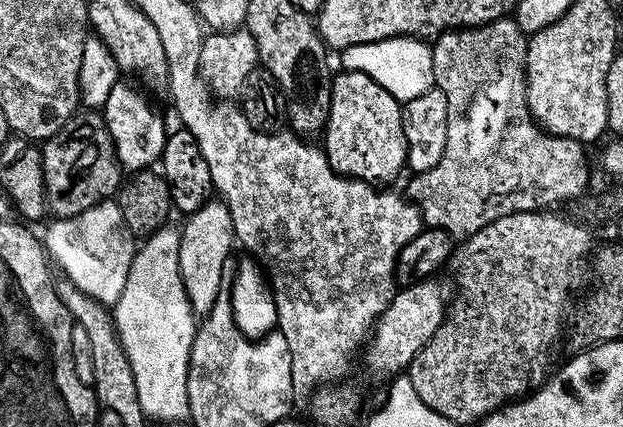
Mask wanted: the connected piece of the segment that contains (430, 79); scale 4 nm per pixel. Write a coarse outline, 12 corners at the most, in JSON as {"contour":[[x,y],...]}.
{"contour":[[389,37],[341,50],[400,103],[435,88],[432,48]]}

